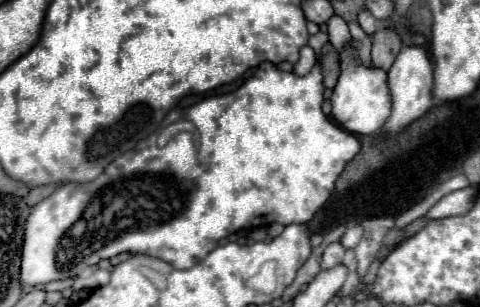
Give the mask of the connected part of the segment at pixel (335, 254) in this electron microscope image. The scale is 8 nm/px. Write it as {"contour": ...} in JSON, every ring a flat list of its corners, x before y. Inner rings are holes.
{"contour":[[330,243,322,255,322,263,320,263,322,271,328,271,328,269,340,265,342,257,344,257,344,247,340,243]]}

